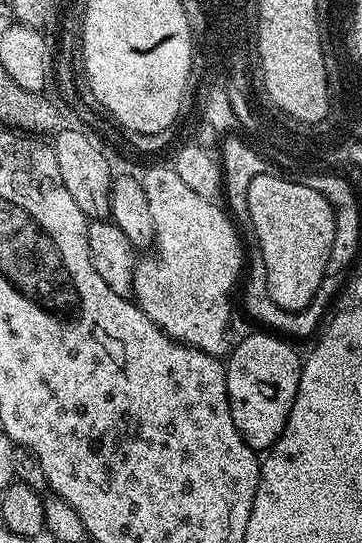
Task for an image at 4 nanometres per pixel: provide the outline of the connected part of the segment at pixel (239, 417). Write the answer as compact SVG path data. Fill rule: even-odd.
M257 331L250 337L245 337L228 354L229 361L224 362L225 378L227 379L227 395L231 403L231 419L235 419L235 427L239 435L252 449L268 451L283 435L287 427L287 419L291 415L291 407L295 403L295 395L299 391L302 358L288 345L290 342L284 336L274 335L269 331Z

